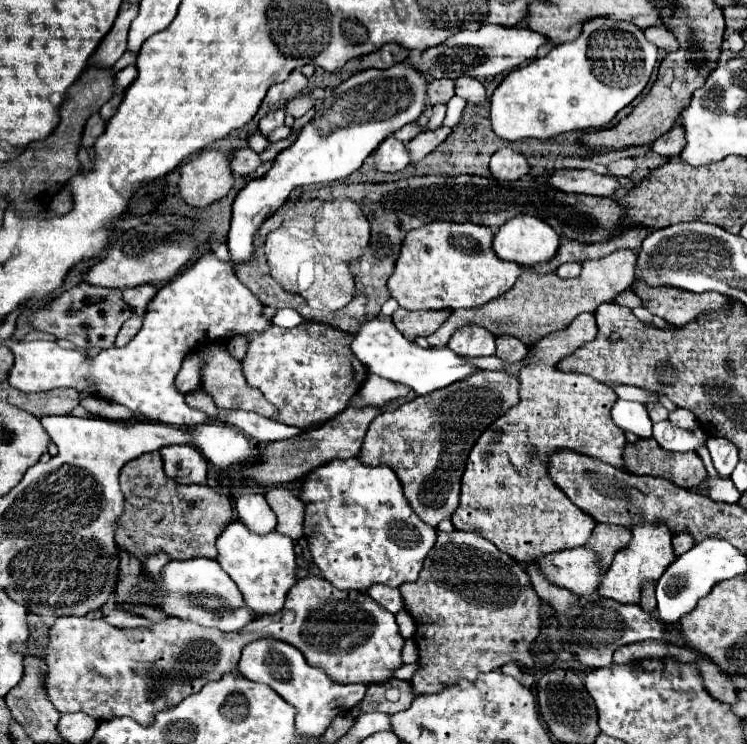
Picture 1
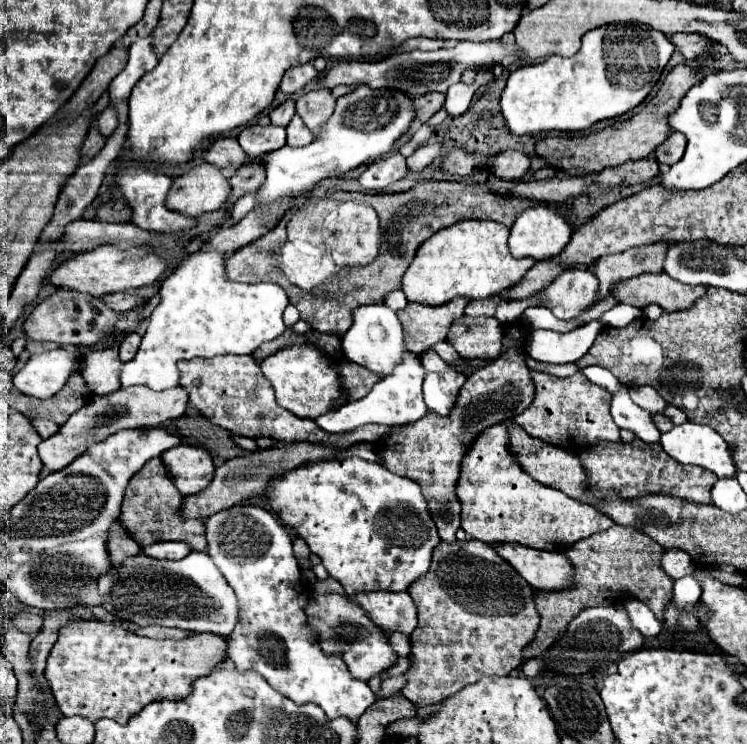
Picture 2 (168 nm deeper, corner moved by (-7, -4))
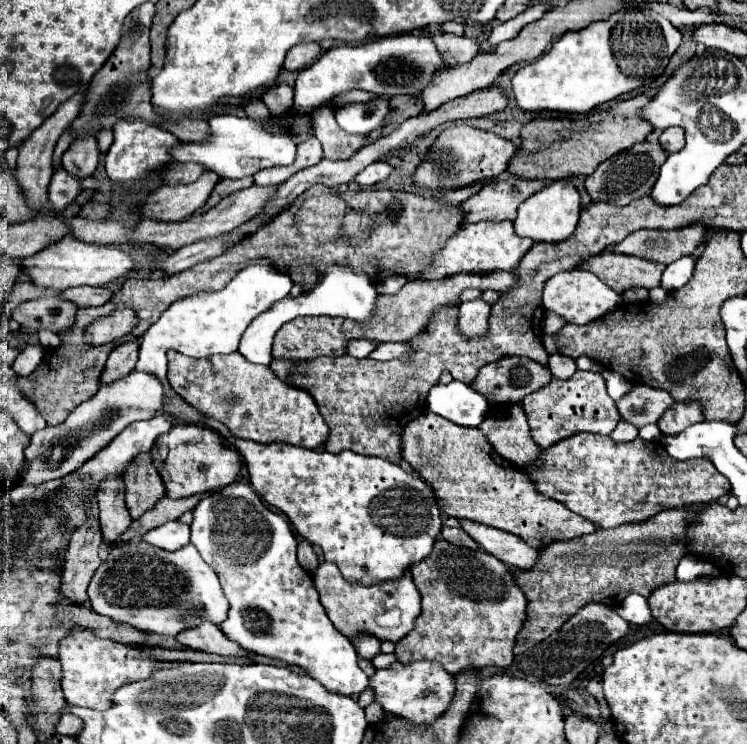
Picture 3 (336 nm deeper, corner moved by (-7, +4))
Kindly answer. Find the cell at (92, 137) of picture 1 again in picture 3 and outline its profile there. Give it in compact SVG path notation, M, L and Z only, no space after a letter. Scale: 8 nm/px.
M88 135L82 139L76 139L68 151L62 155L62 167L70 171L74 177L90 177L98 165L100 149L96 143L96 137Z

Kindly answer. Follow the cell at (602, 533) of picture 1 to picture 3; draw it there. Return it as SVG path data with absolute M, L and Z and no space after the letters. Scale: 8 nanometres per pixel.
M696 507L668 509L640 523L624 523L570 541L550 543L540 551L540 559L532 569L514 571L516 583L528 599L528 619L516 637L516 655L558 631L558 627L586 603L598 601L618 607L630 593L648 597L660 585L676 581L676 565L686 555L684 529L694 509Z

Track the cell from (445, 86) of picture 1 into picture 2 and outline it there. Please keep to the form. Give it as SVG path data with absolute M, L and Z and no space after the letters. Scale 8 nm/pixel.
M426 93L424 97L416 97L414 99L416 119L420 123L426 123L444 105L444 99L446 99L446 95L442 95L442 93Z

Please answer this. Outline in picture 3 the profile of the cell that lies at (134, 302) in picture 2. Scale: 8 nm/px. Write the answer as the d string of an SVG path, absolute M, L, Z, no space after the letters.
M74 287L60 295L66 295L66 299L74 299L74 303L82 303L84 307L98 307L108 303L114 293L108 287Z

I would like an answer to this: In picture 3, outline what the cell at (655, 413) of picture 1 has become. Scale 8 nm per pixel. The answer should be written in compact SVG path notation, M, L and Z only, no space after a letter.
M676 403L662 419L658 421L658 427L664 435L676 435L678 431L684 431L690 423L704 421L702 409L698 403Z

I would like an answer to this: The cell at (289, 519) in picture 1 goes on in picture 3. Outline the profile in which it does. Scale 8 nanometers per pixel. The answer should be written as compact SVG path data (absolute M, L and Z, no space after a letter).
M304 539L298 541L298 563L300 563L308 573L314 573L316 567L318 567L318 557L316 557L316 553L312 551L310 543L304 541Z

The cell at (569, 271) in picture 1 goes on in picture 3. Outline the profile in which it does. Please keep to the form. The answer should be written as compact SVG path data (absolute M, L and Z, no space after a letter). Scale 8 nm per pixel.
M572 269L566 273L558 273L544 283L544 307L548 311L562 315L568 323L586 325L586 323L614 311L620 303L622 303L622 297L586 269Z

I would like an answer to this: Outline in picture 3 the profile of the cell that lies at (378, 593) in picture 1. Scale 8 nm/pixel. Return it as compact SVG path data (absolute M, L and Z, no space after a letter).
M322 563L314 573L314 585L330 621L348 639L352 639L356 633L370 633L380 641L396 643L414 629L420 615L420 593L410 573L394 581L364 587L358 583L348 583L334 563Z

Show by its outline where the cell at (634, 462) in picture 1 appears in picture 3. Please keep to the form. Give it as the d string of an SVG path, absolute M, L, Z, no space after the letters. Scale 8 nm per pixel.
M576 433L560 443L542 451L538 465L526 469L536 483L536 489L556 501L562 501L570 511L590 519L598 527L610 529L630 521L646 521L662 509L702 505L718 501L730 493L730 483L724 475L716 471L716 467L708 459L688 459L676 461L668 455L668 451L656 441L634 439L628 443L616 443L612 437L596 435L596 433Z

